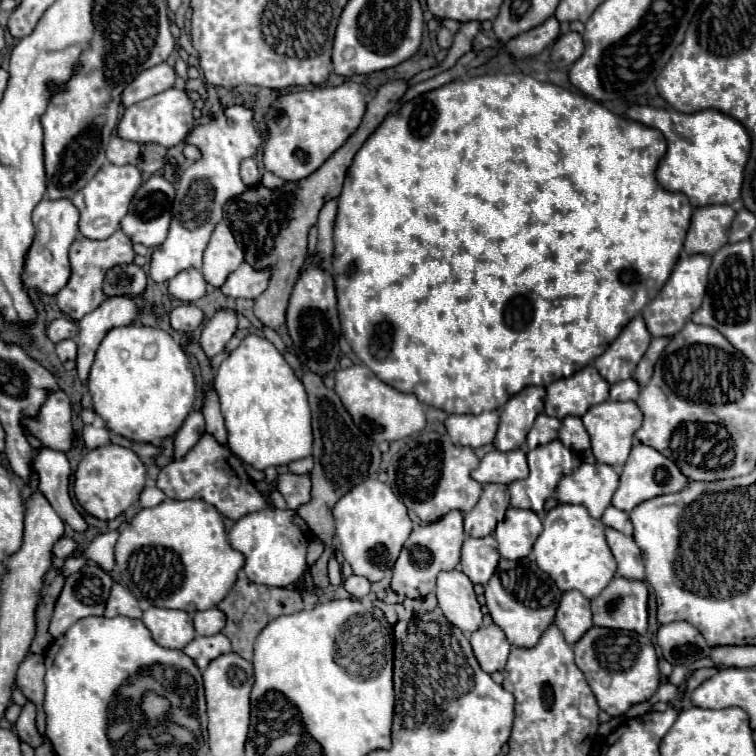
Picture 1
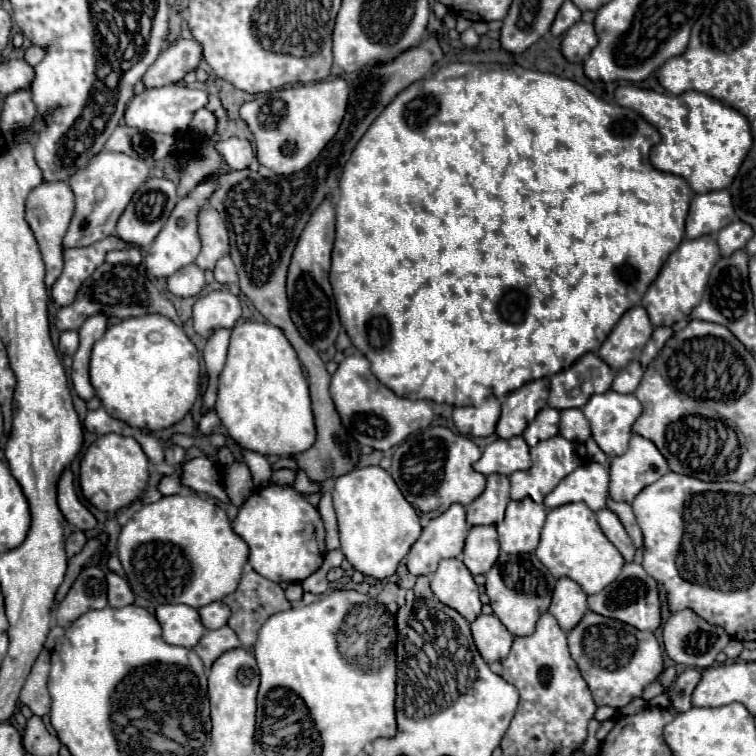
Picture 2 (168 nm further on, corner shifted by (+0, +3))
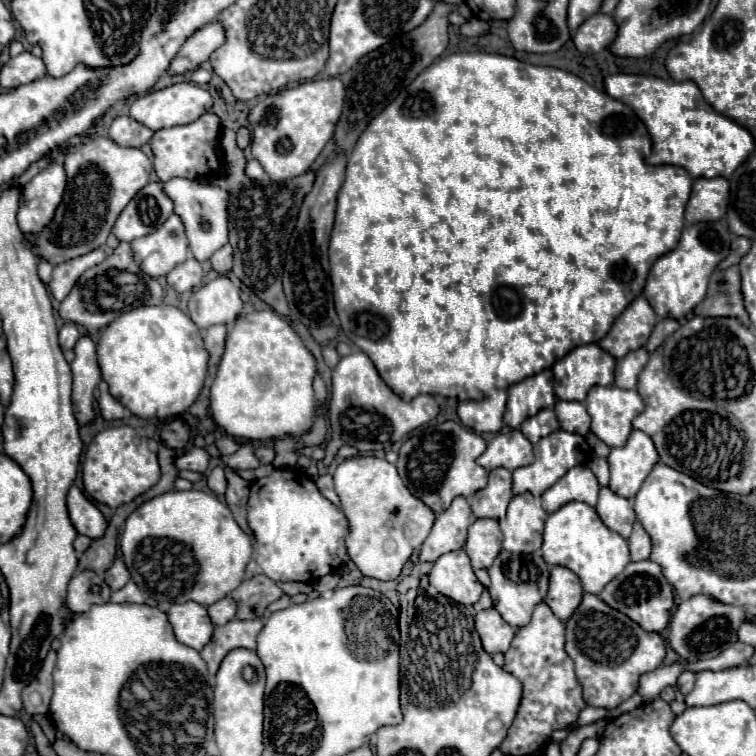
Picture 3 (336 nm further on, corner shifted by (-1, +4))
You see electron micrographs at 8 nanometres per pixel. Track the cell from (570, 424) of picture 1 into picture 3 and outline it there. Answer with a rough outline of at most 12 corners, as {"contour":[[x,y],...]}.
{"contour":[[558,400],[562,430],[586,436],[590,418],[582,402]]}

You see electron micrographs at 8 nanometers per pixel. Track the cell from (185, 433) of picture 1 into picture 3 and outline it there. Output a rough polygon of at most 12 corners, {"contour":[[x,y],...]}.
{"contour":[[224,324],[210,326],[204,342],[210,352],[210,364],[220,362],[224,352]]}

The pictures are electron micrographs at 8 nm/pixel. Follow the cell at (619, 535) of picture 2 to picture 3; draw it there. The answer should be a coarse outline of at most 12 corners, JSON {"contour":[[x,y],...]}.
{"contour":[[602,486],[596,512],[610,530],[630,536],[636,516],[628,498]]}

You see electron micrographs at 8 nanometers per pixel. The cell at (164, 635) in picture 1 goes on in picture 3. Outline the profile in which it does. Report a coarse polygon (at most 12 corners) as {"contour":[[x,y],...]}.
{"contour":[[172,604],[168,620],[176,638],[202,650],[214,626],[206,606]]}

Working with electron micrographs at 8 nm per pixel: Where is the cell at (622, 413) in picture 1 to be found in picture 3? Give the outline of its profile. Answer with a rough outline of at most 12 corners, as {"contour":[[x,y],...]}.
{"contour":[[594,386],[586,396],[592,432],[624,446],[644,410],[636,390]]}

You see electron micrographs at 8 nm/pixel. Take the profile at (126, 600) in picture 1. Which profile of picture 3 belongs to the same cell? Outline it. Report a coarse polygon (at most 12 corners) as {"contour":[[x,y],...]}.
{"contour":[[122,558],[104,572],[112,590],[120,590],[130,580]]}

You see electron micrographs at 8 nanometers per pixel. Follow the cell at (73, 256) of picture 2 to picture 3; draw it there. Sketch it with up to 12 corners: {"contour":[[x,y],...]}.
{"contour":[[104,250],[54,266],[48,284],[58,302],[88,268],[106,258]]}

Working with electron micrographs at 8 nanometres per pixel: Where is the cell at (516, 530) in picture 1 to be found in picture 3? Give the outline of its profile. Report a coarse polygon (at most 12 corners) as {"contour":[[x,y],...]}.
{"contour":[[528,492],[502,522],[504,550],[540,550],[548,512]]}

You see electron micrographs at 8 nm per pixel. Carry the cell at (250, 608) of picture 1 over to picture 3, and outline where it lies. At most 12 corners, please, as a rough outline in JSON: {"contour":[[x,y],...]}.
{"contour":[[268,576],[244,580],[232,594],[236,618],[254,620],[282,596]]}

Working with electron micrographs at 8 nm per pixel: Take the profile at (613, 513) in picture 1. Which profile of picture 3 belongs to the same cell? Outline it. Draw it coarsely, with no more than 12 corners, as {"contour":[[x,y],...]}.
{"contour":[[640,522],[628,542],[632,560],[648,560],[652,542]]}

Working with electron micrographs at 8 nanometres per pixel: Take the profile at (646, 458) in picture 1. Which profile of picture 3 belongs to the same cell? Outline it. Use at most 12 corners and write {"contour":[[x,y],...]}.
{"contour":[[632,430],[608,454],[610,488],[634,498],[656,462],[652,438]]}

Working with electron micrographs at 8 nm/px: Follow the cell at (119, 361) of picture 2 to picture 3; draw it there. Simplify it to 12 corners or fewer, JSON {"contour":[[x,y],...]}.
{"contour":[[138,306],[98,340],[110,394],[140,418],[184,414],[208,370],[180,308]]}

